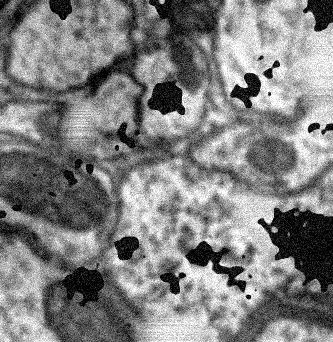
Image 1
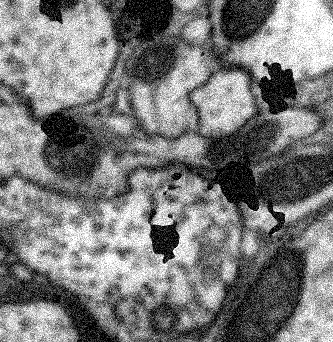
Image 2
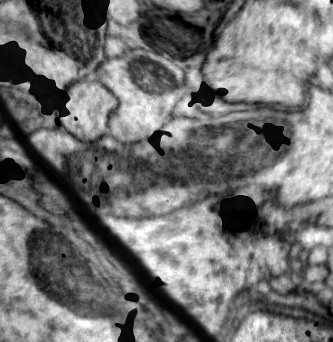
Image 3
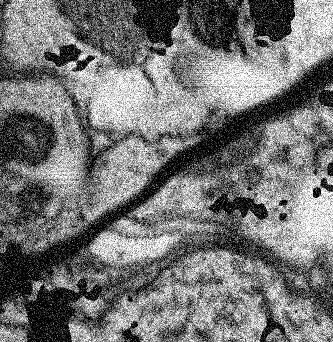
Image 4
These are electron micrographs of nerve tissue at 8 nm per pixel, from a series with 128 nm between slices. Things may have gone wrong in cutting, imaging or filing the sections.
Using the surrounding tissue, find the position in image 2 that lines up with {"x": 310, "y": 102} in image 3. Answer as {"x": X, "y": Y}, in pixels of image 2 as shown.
{"x": 30, "y": 108}

